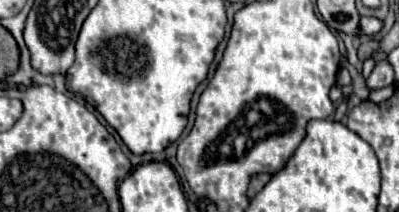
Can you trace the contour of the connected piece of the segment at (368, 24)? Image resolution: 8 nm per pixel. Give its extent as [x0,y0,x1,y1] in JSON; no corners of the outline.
[361,16,383,34]

